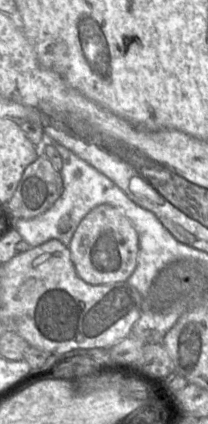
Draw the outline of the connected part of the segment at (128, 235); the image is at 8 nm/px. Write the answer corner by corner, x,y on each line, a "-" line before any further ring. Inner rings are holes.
101,204
78,225
68,246
78,276
90,285
127,281
134,272
139,252
138,234
129,219
117,208

